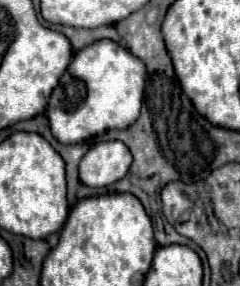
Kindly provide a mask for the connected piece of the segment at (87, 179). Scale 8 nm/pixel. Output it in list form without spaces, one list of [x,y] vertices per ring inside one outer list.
[[[120,140],[94,144],[80,162],[80,182],[86,186],[110,186],[122,180],[132,164],[128,146]]]

